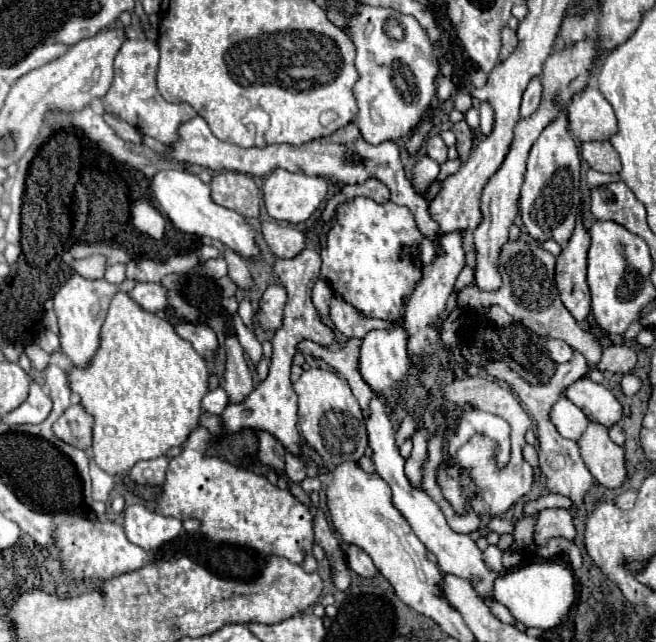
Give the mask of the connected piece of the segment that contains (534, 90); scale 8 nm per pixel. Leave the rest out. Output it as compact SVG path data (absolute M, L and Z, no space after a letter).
M534 77L526 91L524 91L524 97L522 97L522 109L520 109L520 115L526 117L526 113L534 113L534 109L538 107L538 101L542 97L542 83L538 77Z

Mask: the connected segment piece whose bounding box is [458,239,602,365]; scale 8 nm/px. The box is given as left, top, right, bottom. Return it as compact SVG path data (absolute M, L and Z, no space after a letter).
M506 241L500 257L498 257L498 271L502 275L502 287L498 291L482 291L476 285L466 287L464 291L458 293L458 307L464 309L484 309L490 305L500 305L510 313L514 319L518 319L524 327L534 331L536 335L542 337L556 337L566 341L572 349L578 349L590 365L596 365L602 355L600 343L580 325L574 321L570 311L562 305L556 281L554 281L554 267L556 267L556 257L548 251L544 251L540 245L534 243L524 243L524 241Z

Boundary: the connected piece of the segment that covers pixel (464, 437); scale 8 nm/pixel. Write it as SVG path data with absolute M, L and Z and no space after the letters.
M466 409L460 417L460 423L456 427L454 437L450 439L450 453L454 453L456 449L460 449L474 433L484 433L488 437L492 437L498 447L498 465L506 465L510 459L510 425L486 411L478 411L478 409Z

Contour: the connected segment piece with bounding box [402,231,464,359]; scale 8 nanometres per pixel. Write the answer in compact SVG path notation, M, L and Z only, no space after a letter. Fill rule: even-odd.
M460 231L442 235L438 239L438 247L442 251L436 253L434 261L430 265L422 265L422 279L412 289L412 295L410 295L408 305L406 305L406 317L404 317L404 323L402 323L408 329L408 353L414 359L420 359L420 357L424 357L424 353L432 353L436 349L436 341L438 341L440 335L432 327L432 323L444 311L446 299L454 291L454 281L464 267L464 247L462 247Z

